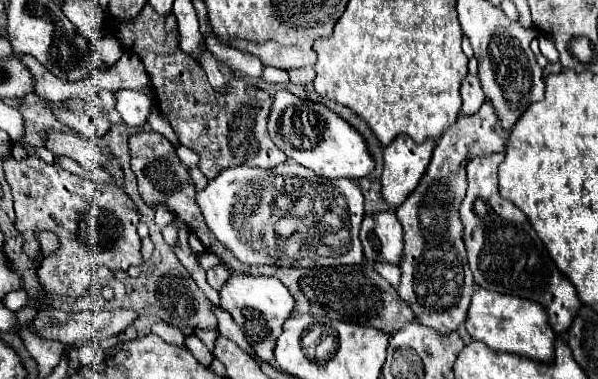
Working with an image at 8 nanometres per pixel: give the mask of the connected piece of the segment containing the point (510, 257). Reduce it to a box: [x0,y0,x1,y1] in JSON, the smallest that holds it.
[460,151,580,333]

